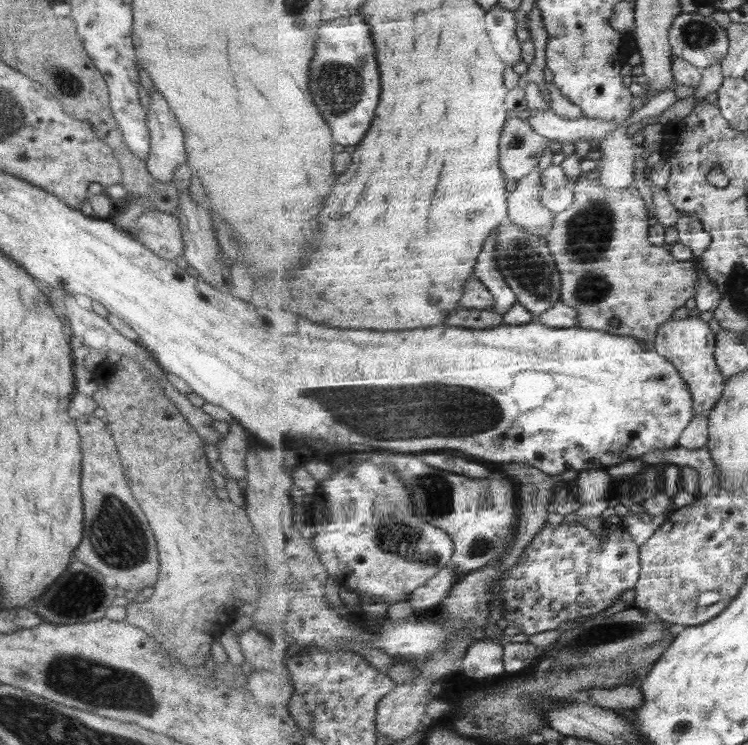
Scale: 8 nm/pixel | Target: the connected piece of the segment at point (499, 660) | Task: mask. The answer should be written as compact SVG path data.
M491 640L474 641L464 658L461 673L475 682L503 676L506 673L504 646Z

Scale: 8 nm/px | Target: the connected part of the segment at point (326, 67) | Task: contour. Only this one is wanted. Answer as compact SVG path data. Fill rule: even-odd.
M365 13L324 21L319 27L317 56L311 64L311 82L315 104L333 128L333 138L337 144L355 146L369 132L375 110L381 96L381 72L377 62L377 50L371 34L371 26L365 22Z

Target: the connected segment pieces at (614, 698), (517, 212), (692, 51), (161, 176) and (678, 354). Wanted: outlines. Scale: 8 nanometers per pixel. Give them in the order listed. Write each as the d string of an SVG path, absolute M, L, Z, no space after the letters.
M622 685L613 689L592 689L583 691L582 700L595 701L605 709L613 711L635 711L643 704L643 691L639 686Z
M537 166L525 179L512 185L508 199L508 219L526 232L546 240L557 214L543 205L541 196L545 189L541 168Z
M697 11L681 13L673 23L670 30L670 43L672 52L687 62L691 62L695 68L703 69L713 64L722 64L728 55L730 38L727 28L721 28L719 22L711 16L702 16Z
M157 89L150 93L146 120L149 133L146 169L159 186L170 184L175 168L185 163L185 137Z
M699 317L667 320L657 330L654 349L665 356L681 372L683 380L689 384L689 390L695 400L695 417L709 414L720 402L725 390L726 377L716 361L716 335L709 324Z

